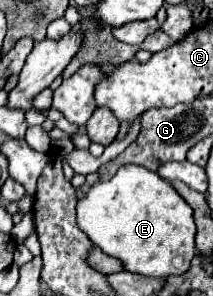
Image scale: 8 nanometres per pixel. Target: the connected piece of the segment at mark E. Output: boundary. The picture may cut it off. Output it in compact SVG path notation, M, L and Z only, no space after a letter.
M123 165L109 181L95 183L77 205L77 225L101 251L123 261L127 271L141 273L147 277L181 275L189 269L189 263L197 253L193 210L177 191L173 191L171 183L139 165Z

